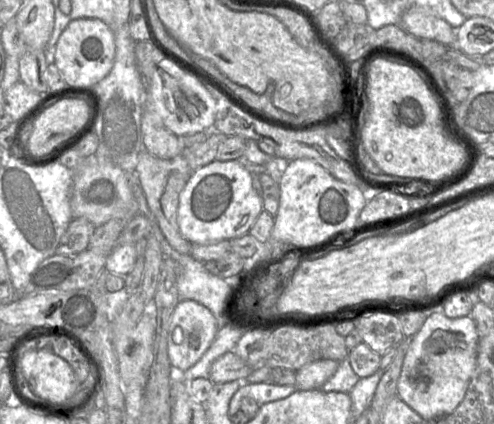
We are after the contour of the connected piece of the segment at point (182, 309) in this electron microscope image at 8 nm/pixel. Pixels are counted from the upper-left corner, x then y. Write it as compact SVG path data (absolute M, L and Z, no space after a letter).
M180 300L171 316L168 335L168 356L172 367L186 371L208 350L219 329L219 320L204 305L194 300Z

